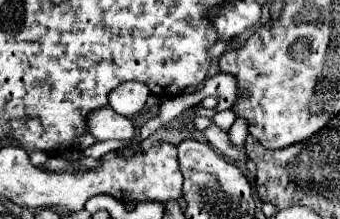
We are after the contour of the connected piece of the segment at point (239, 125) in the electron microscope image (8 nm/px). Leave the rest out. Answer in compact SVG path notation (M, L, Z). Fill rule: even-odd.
M237 117L235 123L233 123L231 129L229 129L231 143L233 143L235 147L245 147L247 135L249 135L249 131L247 131L247 119L245 119L245 117Z

